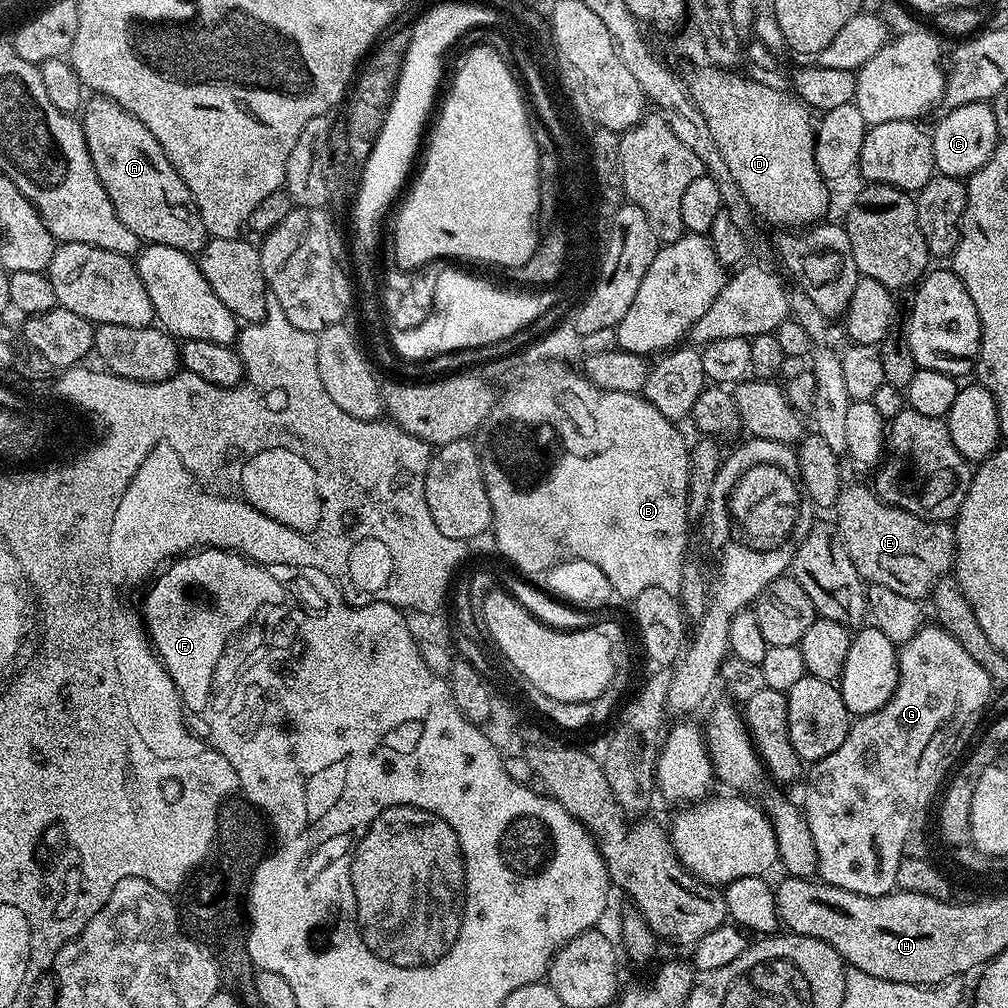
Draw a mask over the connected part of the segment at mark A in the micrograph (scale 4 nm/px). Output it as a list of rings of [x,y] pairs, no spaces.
[[[99,94],[93,95],[85,103],[79,122],[84,128],[86,146],[90,150],[98,182],[102,182],[118,218],[122,218],[122,226],[126,226],[126,230],[134,230],[136,237],[145,245],[161,244],[189,254],[203,252],[210,239],[208,231],[186,182],[182,182],[162,146],[158,146],[158,138],[154,138],[154,134],[150,134],[150,130],[146,130],[146,126],[142,126],[134,114],[122,110],[122,106]]]

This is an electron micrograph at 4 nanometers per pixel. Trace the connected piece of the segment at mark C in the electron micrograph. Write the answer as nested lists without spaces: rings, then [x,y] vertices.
[[[970,102],[966,106],[947,109],[944,117],[931,129],[936,172],[941,176],[967,178],[973,176],[994,154],[1001,139],[994,110],[988,102]]]

